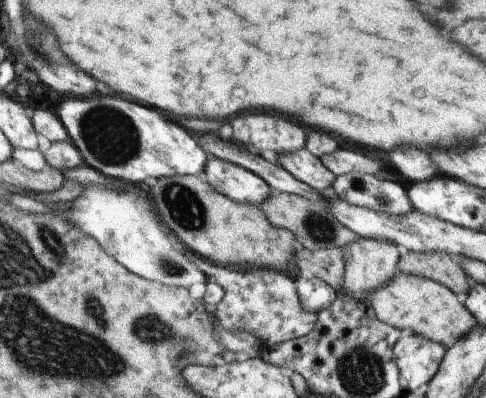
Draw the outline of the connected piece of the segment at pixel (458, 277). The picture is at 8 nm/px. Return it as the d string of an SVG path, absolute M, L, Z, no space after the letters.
M406 252L398 257L396 270L434 280L458 297L470 288L470 281L462 267L444 252Z

